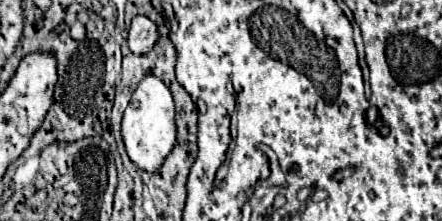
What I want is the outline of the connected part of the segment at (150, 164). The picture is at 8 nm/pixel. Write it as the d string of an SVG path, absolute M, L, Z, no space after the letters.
M147 76L141 80L137 90L133 92L131 104L127 106L123 114L123 126L121 126L125 150L129 158L139 166L139 170L157 172L163 164L165 156L175 146L175 104L169 88L157 80L155 76Z

